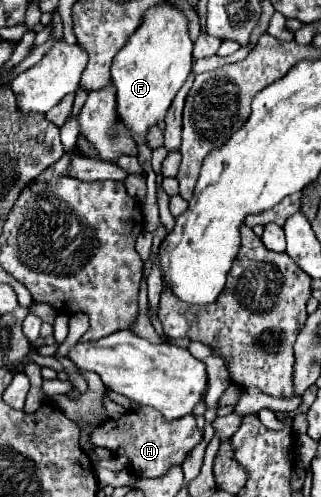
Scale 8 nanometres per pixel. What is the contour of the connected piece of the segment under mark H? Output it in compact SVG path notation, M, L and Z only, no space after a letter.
M137 408L123 414L119 420L105 420L91 434L95 446L109 448L115 456L129 458L129 472L143 478L159 478L173 464L183 464L185 454L193 450L203 440L201 432L195 426L195 416L183 416L181 420L167 422L155 408Z

